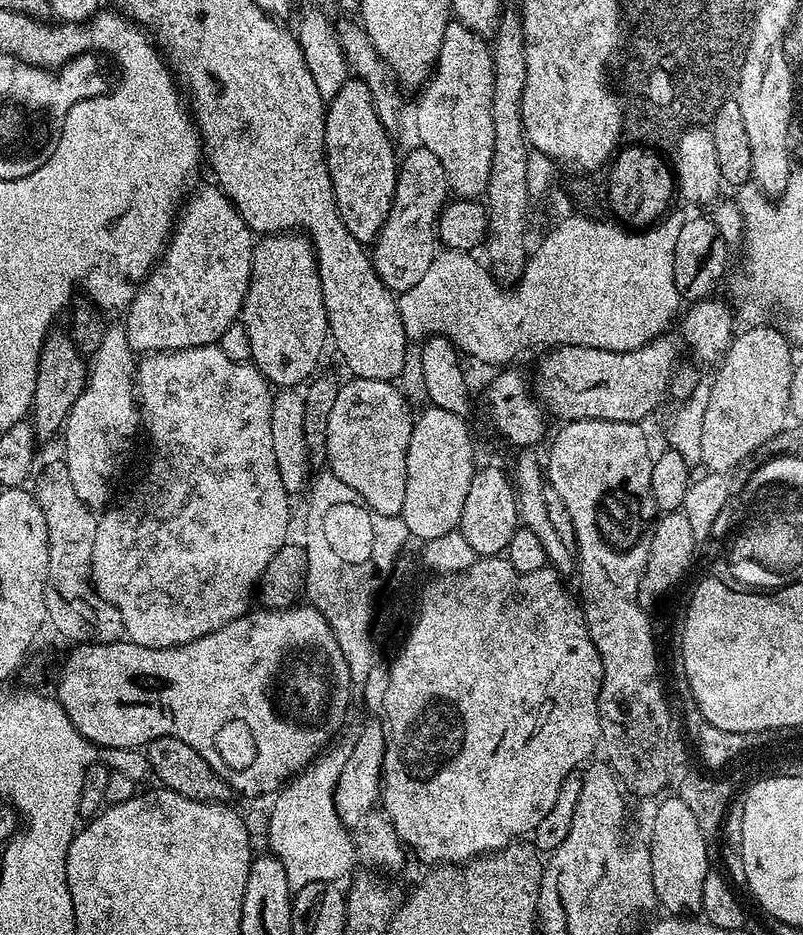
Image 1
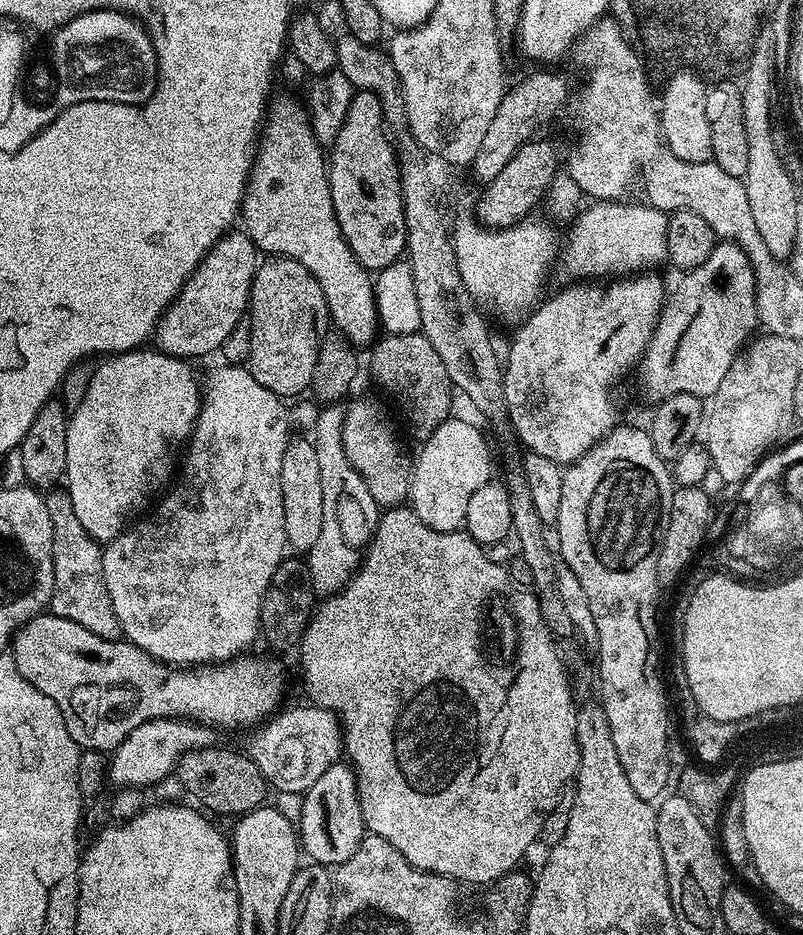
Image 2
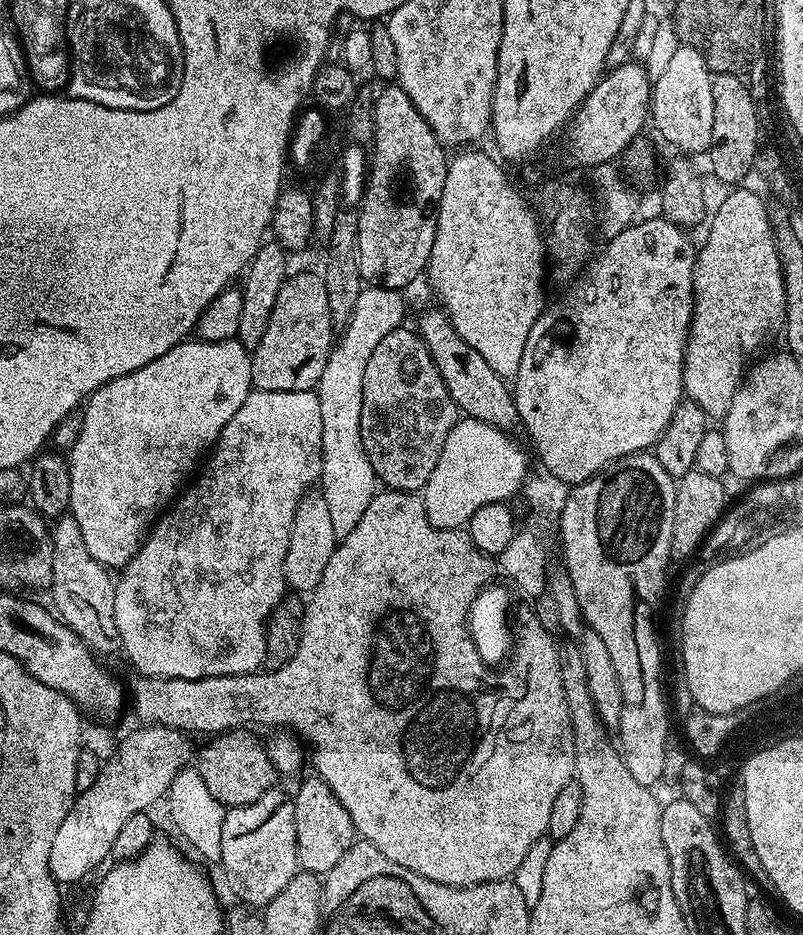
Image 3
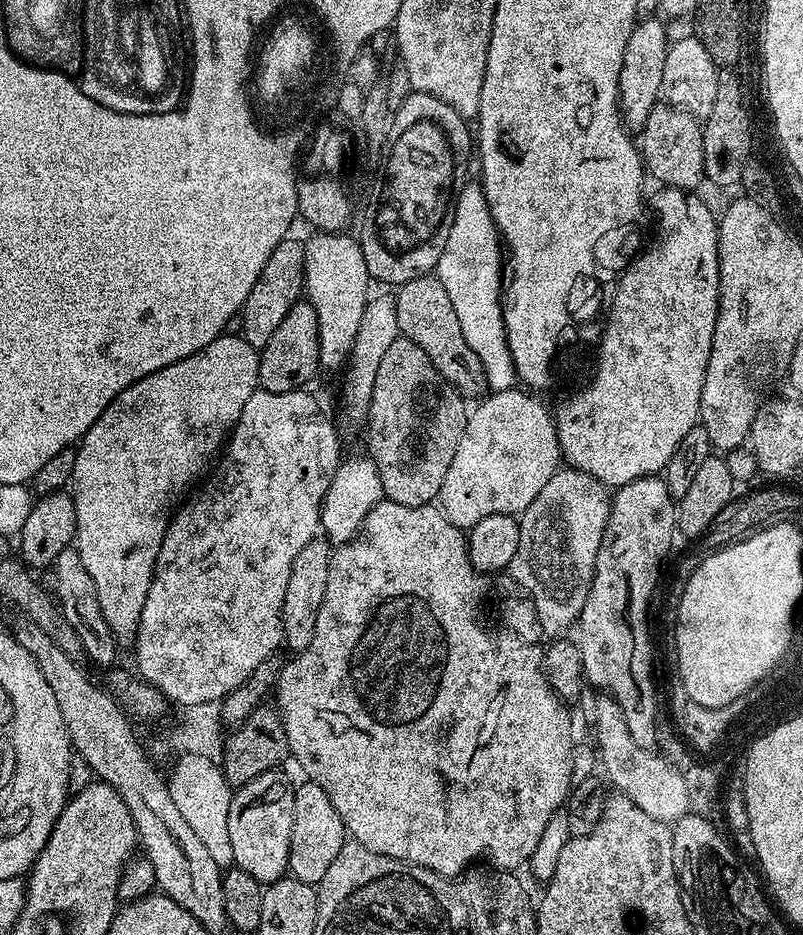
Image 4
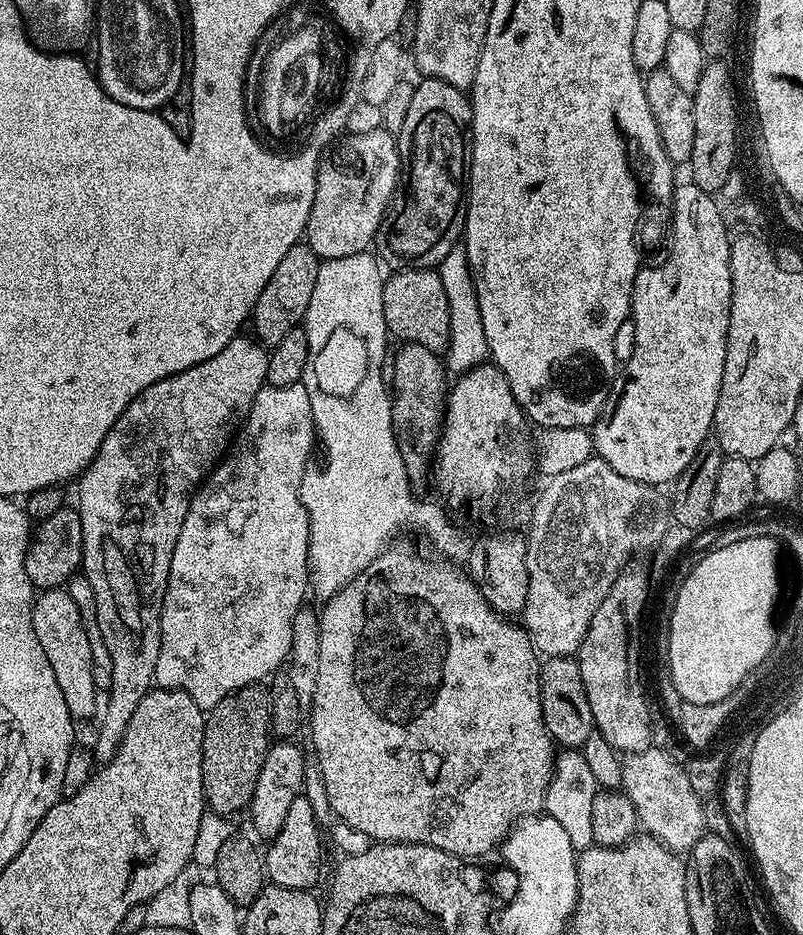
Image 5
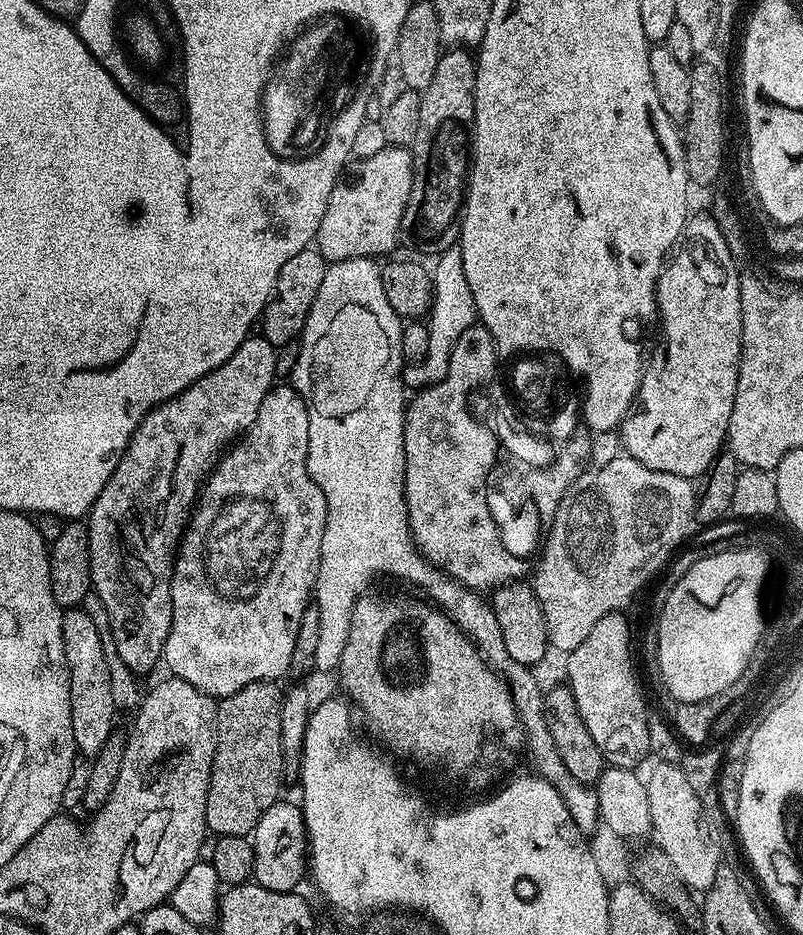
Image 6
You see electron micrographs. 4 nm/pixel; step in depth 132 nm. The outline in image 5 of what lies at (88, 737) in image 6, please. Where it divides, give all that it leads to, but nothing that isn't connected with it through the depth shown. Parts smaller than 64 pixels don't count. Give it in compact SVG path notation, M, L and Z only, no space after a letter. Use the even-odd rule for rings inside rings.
M67 587L43 589L32 601L32 632L54 669L54 678L58 678L58 690L62 690L62 698L66 698L66 710L70 710L76 722L88 720L92 715L95 717L98 712L98 689L94 686L90 638L86 638L85 619L74 598L70 598Z

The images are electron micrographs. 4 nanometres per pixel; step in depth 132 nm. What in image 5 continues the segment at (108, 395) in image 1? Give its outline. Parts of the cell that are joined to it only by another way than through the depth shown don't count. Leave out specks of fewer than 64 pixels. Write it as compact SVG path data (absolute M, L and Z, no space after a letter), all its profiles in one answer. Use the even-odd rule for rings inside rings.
M241 334L235 340L231 340L228 345L214 358L202 362L198 366L190 366L190 370L182 370L162 382L154 382L154 386L146 386L130 406L114 422L114 426L106 434L98 454L93 458L90 466L85 472L80 473L78 485L80 489L76 492L75 507L80 513L82 522L82 538L84 539L84 558L82 561L82 574L90 582L94 590L96 599L96 610L94 618L98 622L98 630L102 630L102 642L106 642L106 650L110 650L110 662L112 663L112 684L106 690L108 705L103 705L102 715L99 717L100 729L96 732L96 744L94 743L94 760L97 765L103 766L116 758L116 751L126 734L126 726L130 726L130 718L134 715L134 710L138 710L138 702L146 698L146 694L151 692L154 687L154 677L158 666L158 650L160 649L160 619L162 618L162 606L164 605L164 595L168 585L168 575L170 574L170 558L174 554L174 542L182 530L182 522L188 513L188 503L192 500L192 494L198 485L207 477L208 473L216 467L218 461L229 451L230 445L234 440L234 433L238 426L243 425L245 418L250 414L250 406L254 406L254 398L260 388L265 387L268 378L268 357L269 349L255 339Z

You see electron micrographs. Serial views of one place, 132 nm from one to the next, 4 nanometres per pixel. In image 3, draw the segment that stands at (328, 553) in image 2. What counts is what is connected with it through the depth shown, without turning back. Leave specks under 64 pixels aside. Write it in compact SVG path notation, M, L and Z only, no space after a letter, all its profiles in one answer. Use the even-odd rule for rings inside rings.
M362 288L353 314L333 343L332 353L326 358L326 370L322 370L322 378L314 389L322 410L322 470L318 488L330 509L330 522L334 522L337 538L358 526L358 518L366 514L366 506L370 506L378 491L374 466L370 466L362 442L362 377L378 342L405 323L404 300L400 296L403 295L395 288Z

